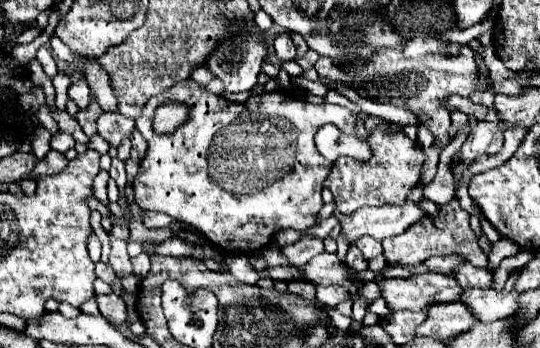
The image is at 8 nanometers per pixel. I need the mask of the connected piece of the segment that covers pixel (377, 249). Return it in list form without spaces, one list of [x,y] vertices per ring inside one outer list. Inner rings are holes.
[[[358,238],[356,246],[360,248],[360,252],[364,254],[364,258],[366,258],[366,260],[370,260],[370,258],[374,258],[374,256],[378,256],[378,254],[382,252],[380,242],[378,242],[378,240],[374,240],[374,238]]]

